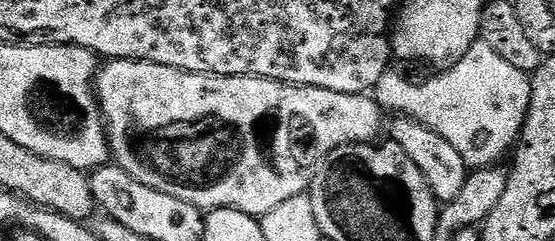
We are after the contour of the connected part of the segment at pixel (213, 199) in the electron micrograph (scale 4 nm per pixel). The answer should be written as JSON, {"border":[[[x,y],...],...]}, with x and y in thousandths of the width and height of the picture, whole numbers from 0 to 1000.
{"border":[[[193,253],[173,311],[173,402],[191,510],[191,577],[198,585],[204,685],[214,689],[238,747],[267,780],[281,780],[281,797],[303,797],[303,813],[317,813],[317,830],[332,830],[366,880],[431,871],[467,913],[483,880],[490,880],[490,863],[533,813],[551,805],[559,755],[566,743],[566,718],[600,622],[611,622],[616,606],[658,606],[672,593],[683,568],[679,556],[686,539],[690,552],[692,539],[692,506],[688,523],[692,461],[665,386],[629,390],[598,382],[591,365],[521,357],[517,340],[499,340],[481,324],[405,324],[395,307],[348,307],[272,257]]]}

